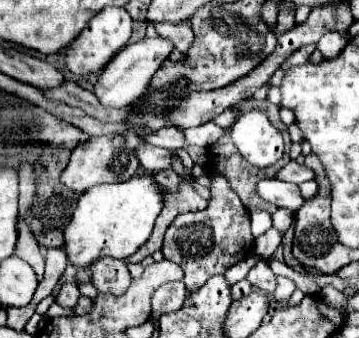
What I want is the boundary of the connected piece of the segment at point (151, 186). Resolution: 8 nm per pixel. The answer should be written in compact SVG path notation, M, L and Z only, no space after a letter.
M130 178L122 184L94 186L78 198L72 220L64 228L64 250L68 262L76 268L88 270L102 258L124 260L134 254L152 234L154 220L162 210L162 194L154 178Z

